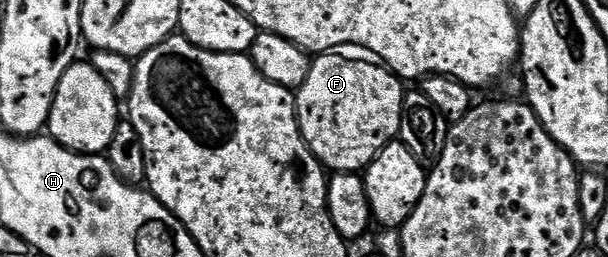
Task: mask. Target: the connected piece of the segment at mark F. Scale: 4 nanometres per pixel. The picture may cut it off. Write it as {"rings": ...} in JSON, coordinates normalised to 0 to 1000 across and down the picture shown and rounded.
{"rings":[[[546,198],[526,206],[513,233],[508,292],[488,350],[485,444],[502,556],[533,650],[551,673],[590,673],[602,661],[610,623],[641,549],[656,533],[666,331],[641,268],[615,233],[582,237],[577,222],[563,222],[564,214],[563,202]]]}

